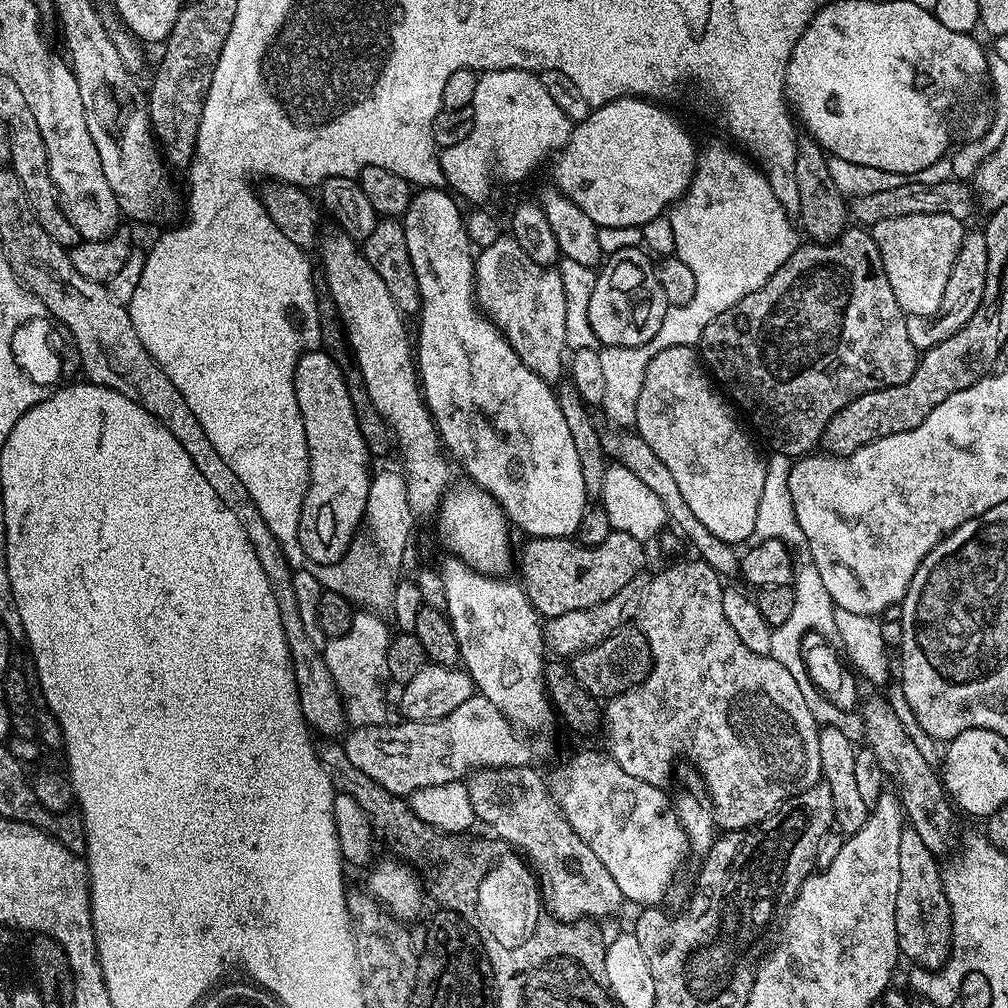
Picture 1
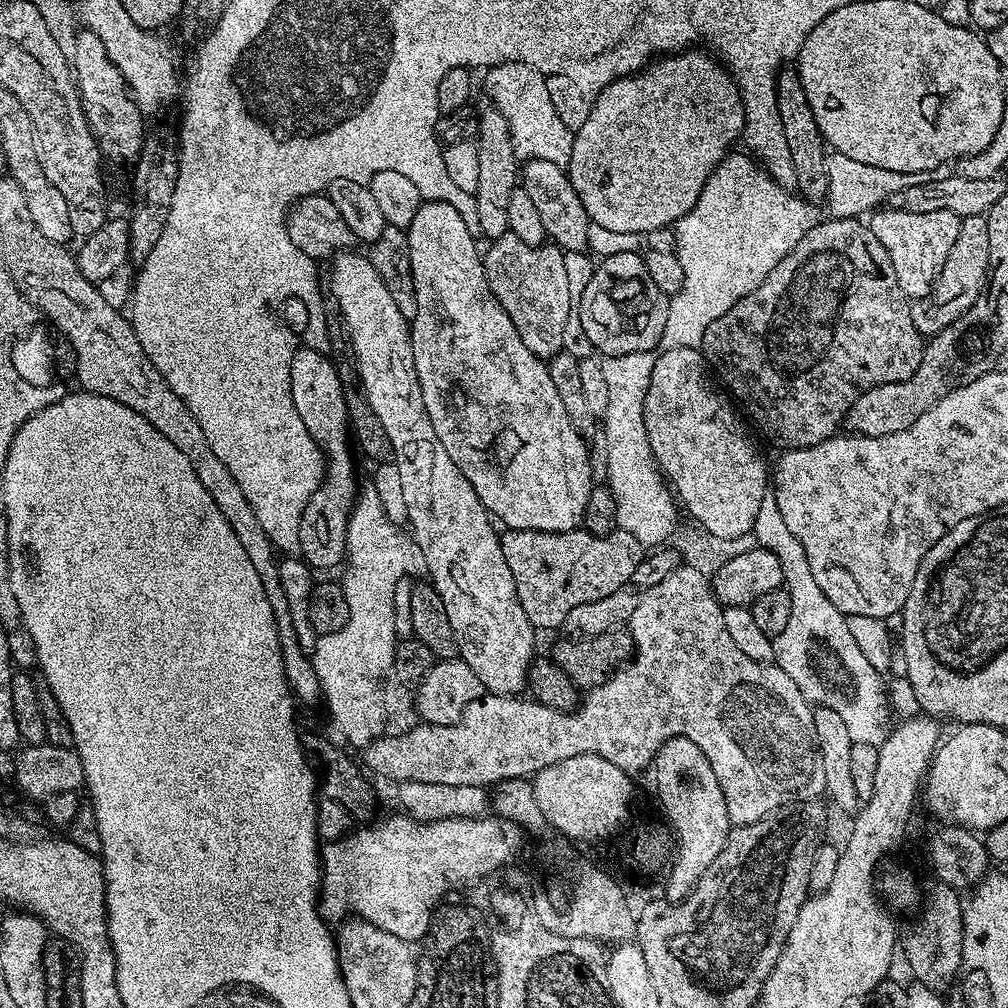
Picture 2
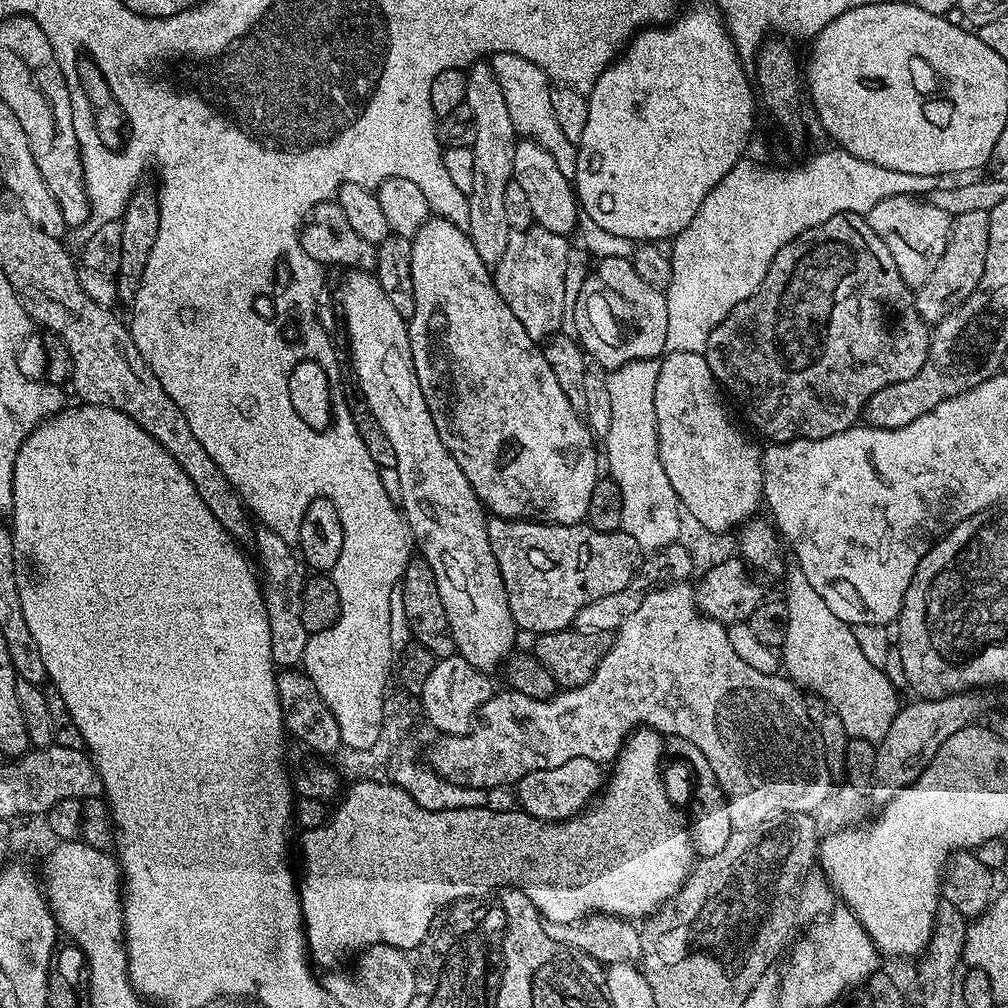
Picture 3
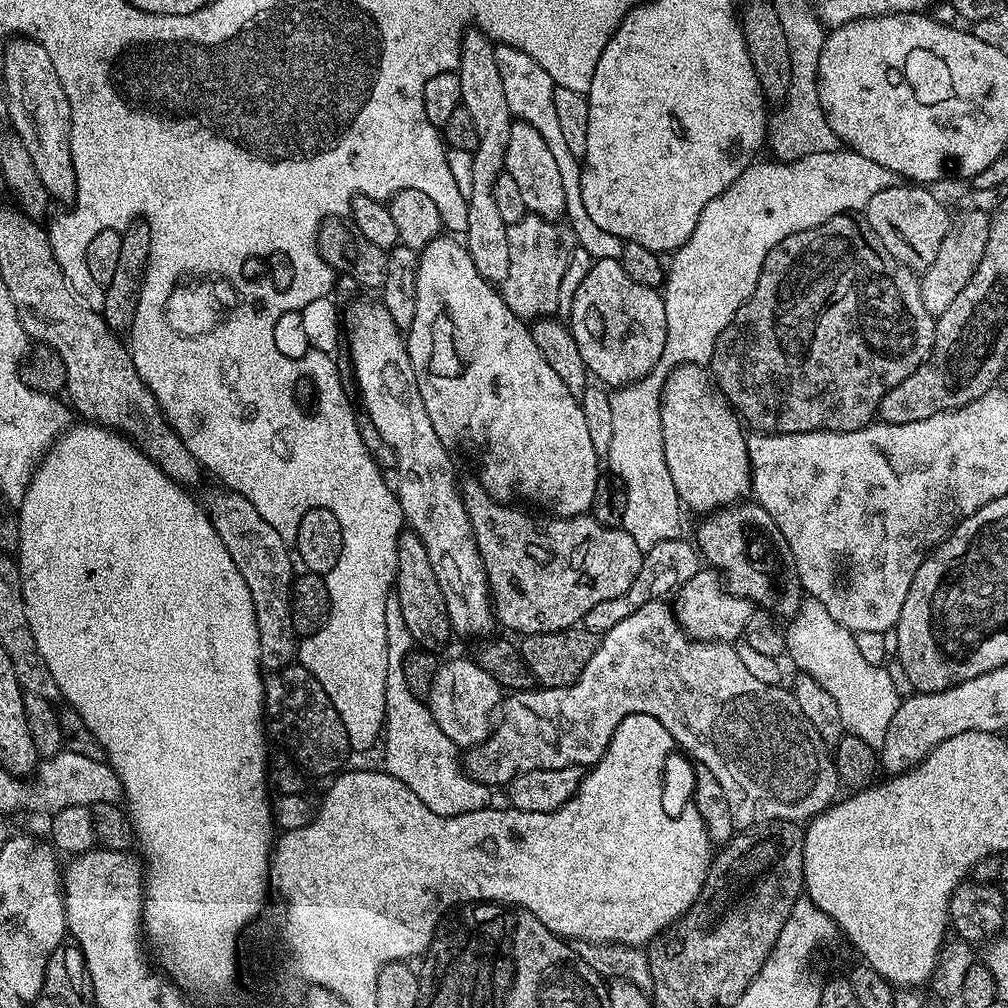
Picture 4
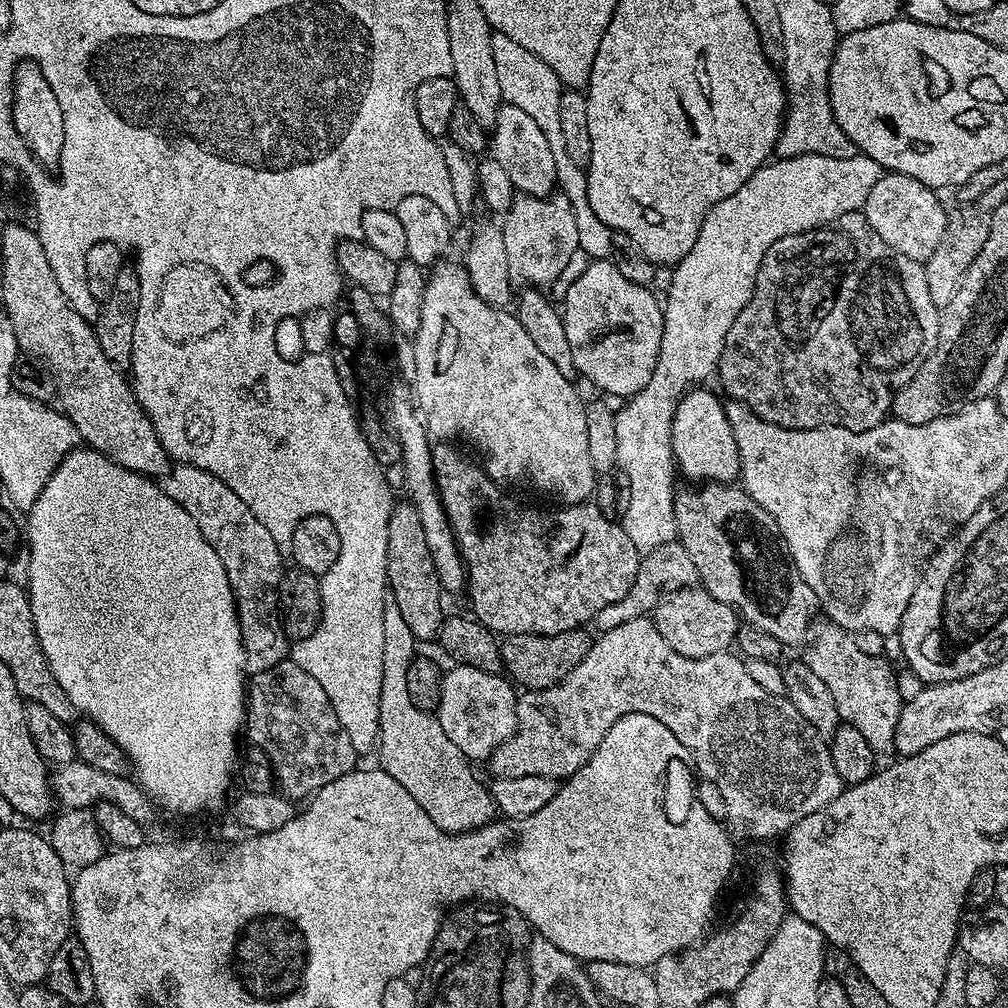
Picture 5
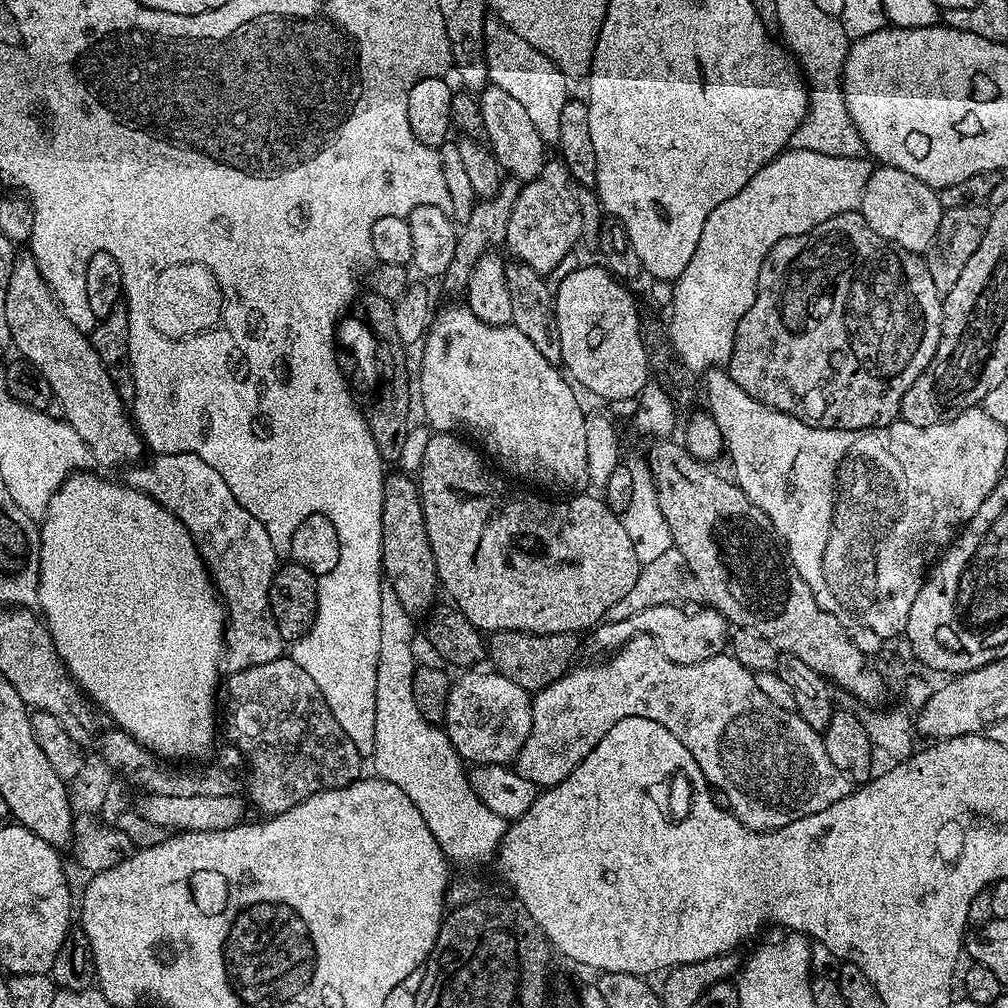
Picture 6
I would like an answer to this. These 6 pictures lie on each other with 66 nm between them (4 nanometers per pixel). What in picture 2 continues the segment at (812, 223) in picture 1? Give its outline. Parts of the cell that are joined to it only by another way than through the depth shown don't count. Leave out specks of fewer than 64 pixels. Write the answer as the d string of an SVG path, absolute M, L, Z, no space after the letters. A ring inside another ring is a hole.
M785 66L776 73L776 93L778 94L778 118L782 118L782 130L786 134L786 143L790 149L790 162L794 162L796 175L795 191L809 202L827 197L828 194L828 158L824 136L814 122L806 90L800 81L799 71L795 67Z

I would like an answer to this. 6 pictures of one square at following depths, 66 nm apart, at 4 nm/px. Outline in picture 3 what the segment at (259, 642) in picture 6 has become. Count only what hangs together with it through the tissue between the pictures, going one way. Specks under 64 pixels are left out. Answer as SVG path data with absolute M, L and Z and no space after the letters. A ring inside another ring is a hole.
M257 527L256 556L260 559L259 571L262 573L264 605L268 611L270 634L272 635L272 663L280 670L292 670L303 661L309 632L302 626L300 599L306 579L306 568L293 545L282 542L278 534L269 528ZM293 552L293 553L292 553ZM264 571L264 576L263 572Z

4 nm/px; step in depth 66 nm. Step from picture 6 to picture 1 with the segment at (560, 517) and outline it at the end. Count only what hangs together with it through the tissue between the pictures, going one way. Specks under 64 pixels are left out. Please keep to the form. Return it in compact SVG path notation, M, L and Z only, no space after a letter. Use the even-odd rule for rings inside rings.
M621 532L610 533L600 544L581 544L572 538L532 538L527 543L518 552L518 580L544 618L598 606L637 579L644 568L645 545Z

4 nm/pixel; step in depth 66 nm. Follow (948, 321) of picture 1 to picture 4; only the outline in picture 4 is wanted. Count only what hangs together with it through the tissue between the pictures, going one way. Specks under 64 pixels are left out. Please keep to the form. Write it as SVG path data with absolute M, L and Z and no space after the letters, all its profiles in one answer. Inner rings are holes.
M964 208L960 213L953 215L948 221L946 238L942 238L942 246L938 246L938 258L930 262L928 268L923 269L919 277L922 290L922 306L932 312L933 317L938 318L962 294L962 289L970 278L974 278L974 270L978 270L978 262L982 262L982 254L986 242L990 238L991 215L982 210Z

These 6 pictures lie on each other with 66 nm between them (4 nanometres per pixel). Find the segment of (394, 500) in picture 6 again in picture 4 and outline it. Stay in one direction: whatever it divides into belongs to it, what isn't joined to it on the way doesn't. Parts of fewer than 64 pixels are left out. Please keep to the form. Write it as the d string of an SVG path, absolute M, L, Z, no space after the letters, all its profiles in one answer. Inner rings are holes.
M411 530L401 532L398 538L394 594L398 598L398 606L402 606L402 622L406 622L406 630L410 630L413 645L424 650L437 650L448 639L453 639L450 614L446 614L446 598L442 598L442 586L438 586L434 566L430 566L430 554L426 554L422 538Z

